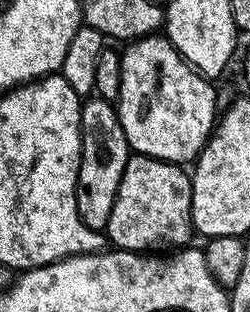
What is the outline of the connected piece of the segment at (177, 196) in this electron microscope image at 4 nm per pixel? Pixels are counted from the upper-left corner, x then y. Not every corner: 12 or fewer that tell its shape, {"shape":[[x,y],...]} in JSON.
{"shape":[[130,154],[105,230],[118,249],[184,248],[190,174]]}

